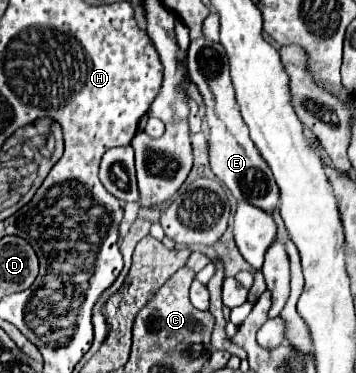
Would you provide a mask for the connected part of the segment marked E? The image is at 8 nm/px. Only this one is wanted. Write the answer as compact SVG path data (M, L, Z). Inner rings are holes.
M207 38L191 40L187 50L187 66L189 66L189 78L199 86L199 92L205 102L205 122L209 124L211 170L239 202L255 204L257 208L271 214L279 202L279 188L275 186L271 168L267 166L267 162L263 162L263 156L251 142L249 130L239 114L223 46Z

